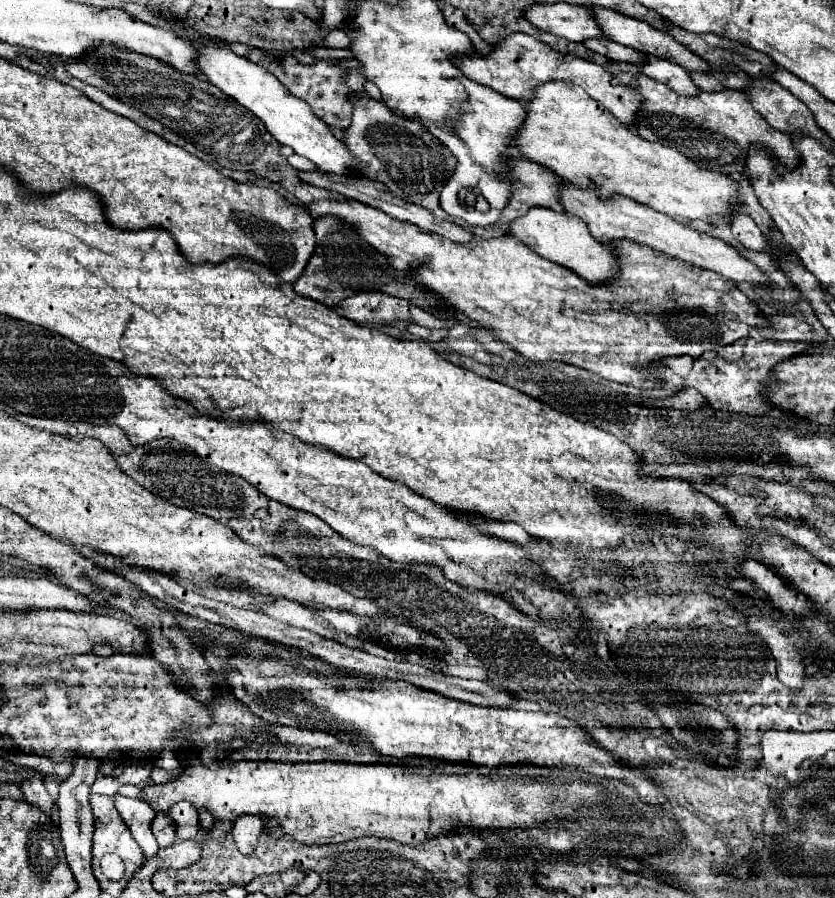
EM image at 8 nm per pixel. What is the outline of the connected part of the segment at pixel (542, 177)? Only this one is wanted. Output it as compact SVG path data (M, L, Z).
M524 158L512 160L512 198L510 198L508 206L504 208L504 212L502 212L500 220L496 222L496 226L490 232L486 232L486 238L508 234L508 224L512 220L516 220L518 216L526 214L534 206L542 206L542 208L550 208L550 210L556 210L556 212L564 212L562 204L558 202L558 190L562 186L562 182L564 180L558 174L550 172L548 168L544 168L540 164L534 164L534 162L524 160Z

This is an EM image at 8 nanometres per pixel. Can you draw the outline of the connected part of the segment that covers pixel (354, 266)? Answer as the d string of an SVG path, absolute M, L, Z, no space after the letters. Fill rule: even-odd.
M320 216L314 220L314 232L316 232L316 250L304 270L304 274L294 282L294 290L304 296L312 298L316 302L322 302L324 306L332 308L340 304L344 298L358 294L358 292L384 292L390 296L406 298L414 306L432 312L438 318L454 318L458 312L446 304L446 300L432 294L432 290L426 290L420 282L416 282L410 276L400 276L394 272L394 268L388 264L388 258L380 254L376 248L372 248L366 240L362 240L356 230L336 218L336 216ZM320 288L322 292L316 292Z

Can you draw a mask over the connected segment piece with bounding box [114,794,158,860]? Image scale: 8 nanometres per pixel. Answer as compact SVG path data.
M116 794L114 800L122 822L126 822L126 826L130 828L130 834L136 840L136 844L142 848L144 858L146 860L154 858L158 854L158 844L150 830L150 824L154 820L154 810L150 810L150 806L146 806L146 802L138 798L126 798L122 794Z

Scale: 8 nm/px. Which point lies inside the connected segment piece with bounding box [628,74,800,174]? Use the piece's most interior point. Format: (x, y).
(714, 130)

